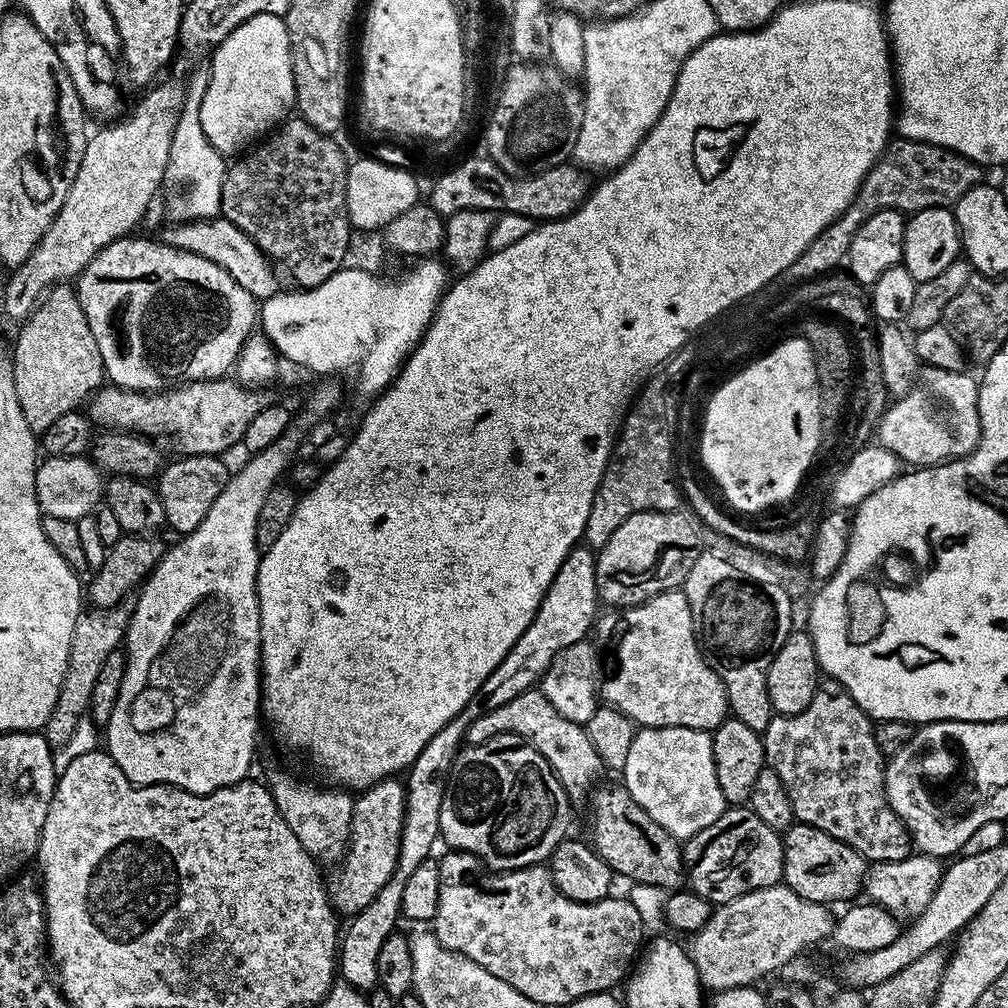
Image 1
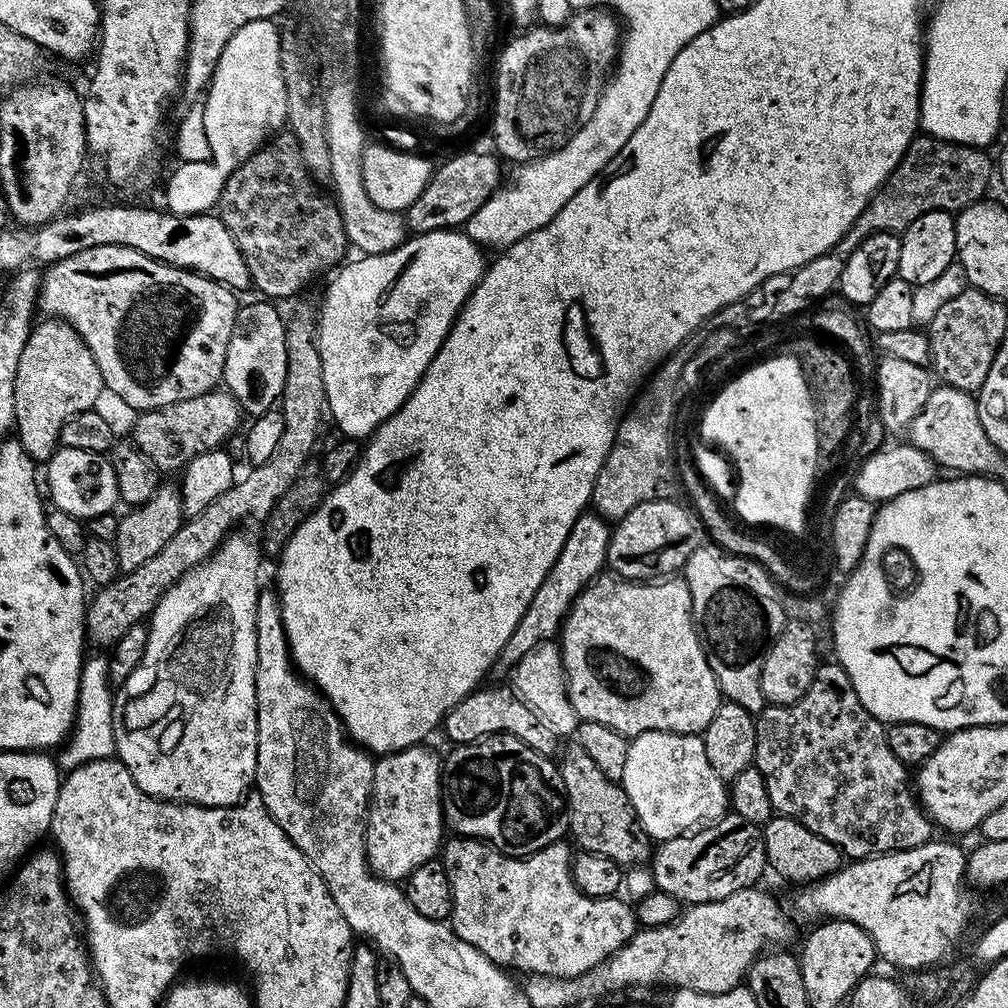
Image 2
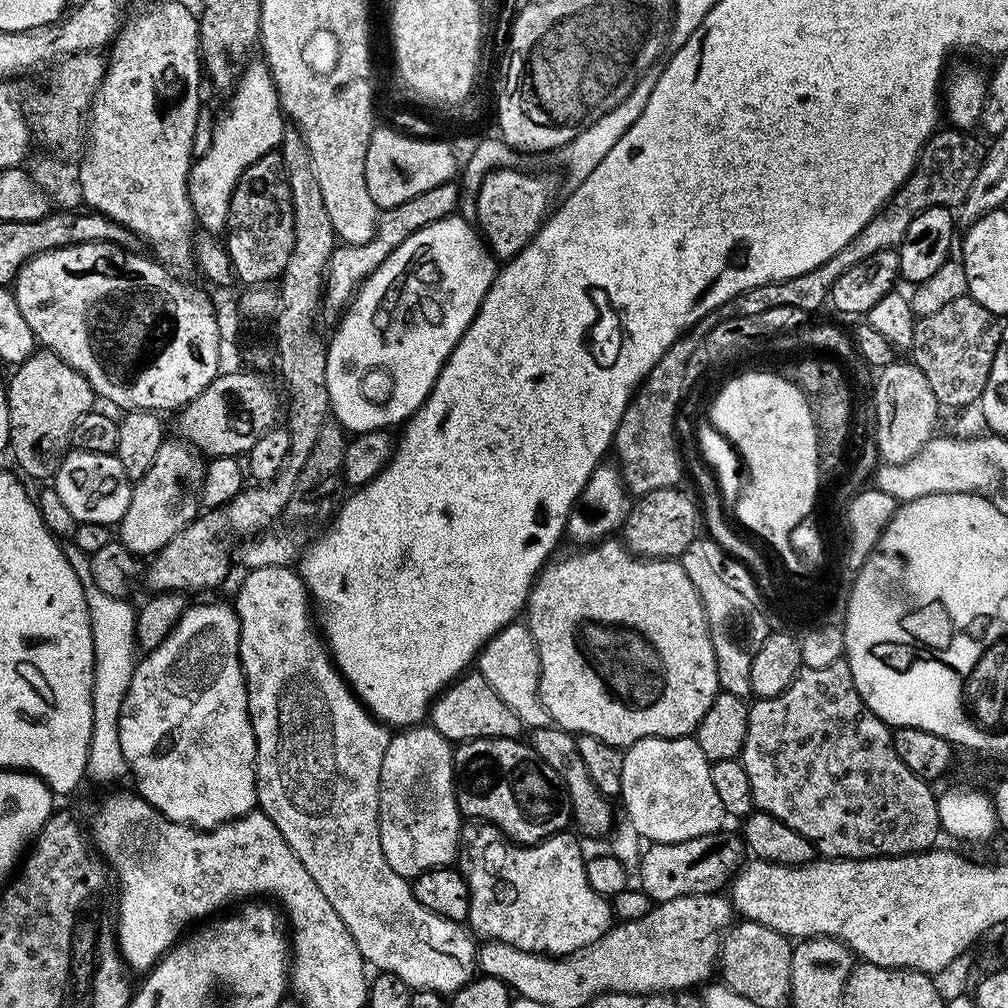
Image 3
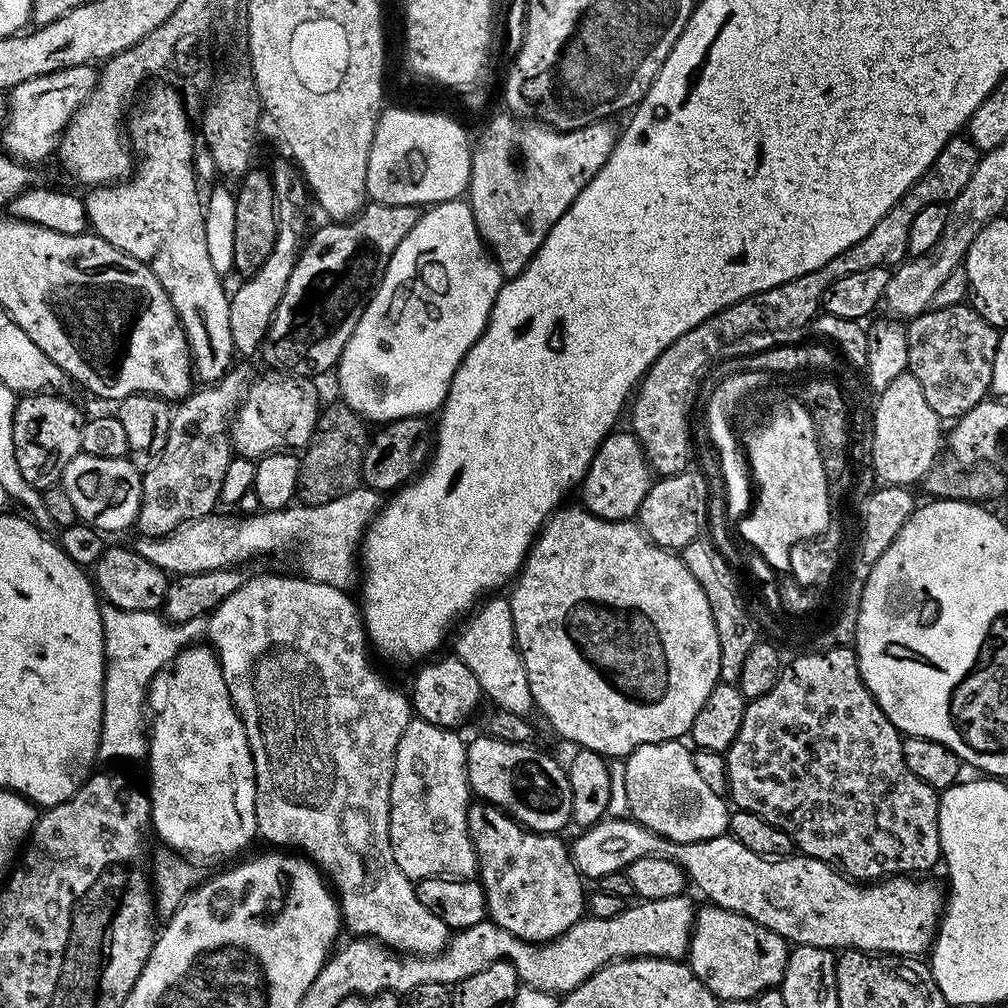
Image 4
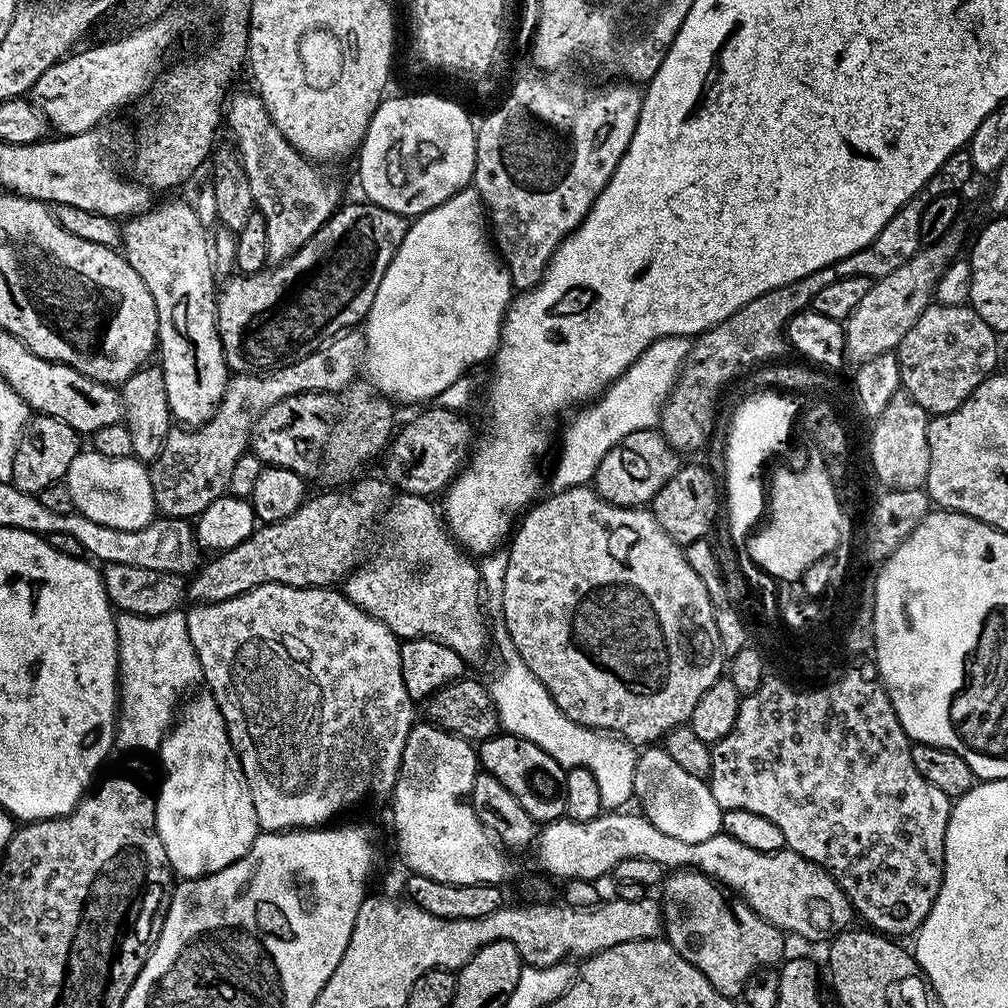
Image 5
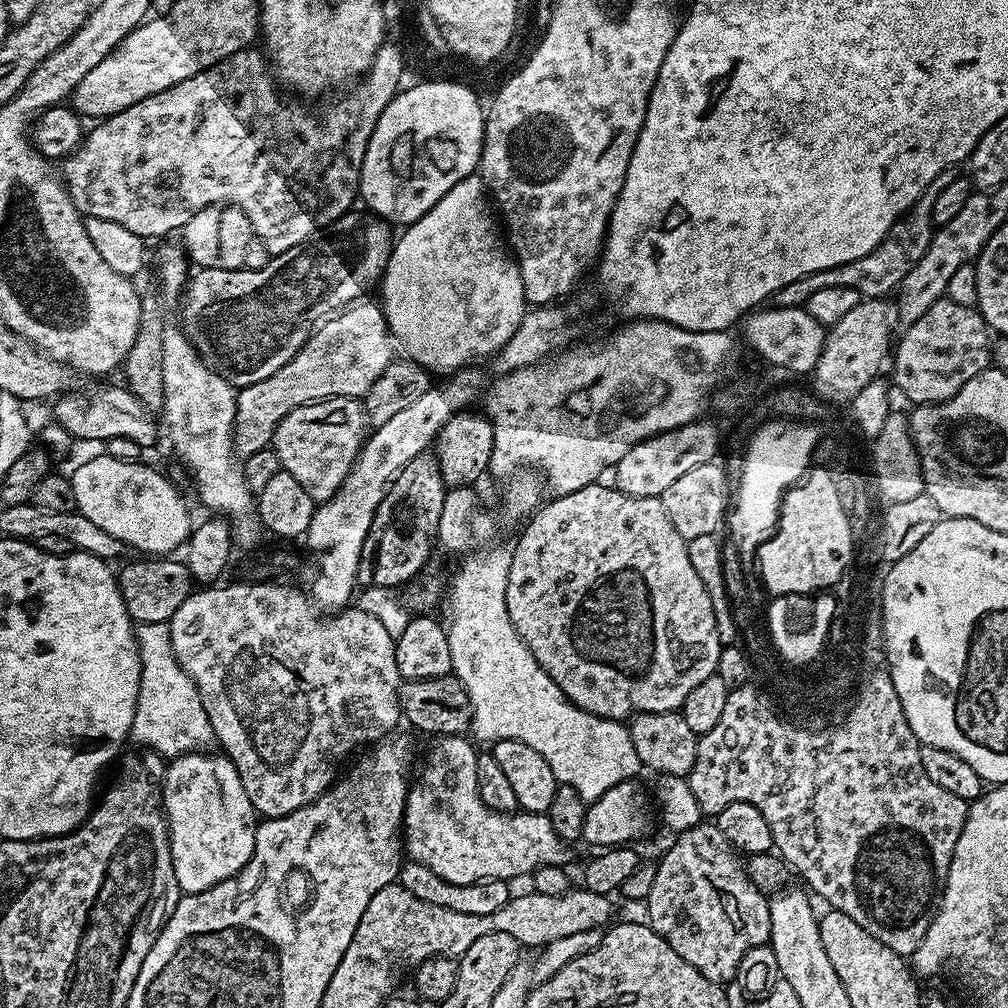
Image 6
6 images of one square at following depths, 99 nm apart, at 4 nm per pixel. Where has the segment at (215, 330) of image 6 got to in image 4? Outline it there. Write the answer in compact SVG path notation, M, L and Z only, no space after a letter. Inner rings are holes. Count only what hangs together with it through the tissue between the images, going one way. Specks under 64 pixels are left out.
M368 202L352 219L324 222L308 245L306 240L258 351L273 373L312 378L315 372L335 369L398 242L414 230L421 215L415 204Z

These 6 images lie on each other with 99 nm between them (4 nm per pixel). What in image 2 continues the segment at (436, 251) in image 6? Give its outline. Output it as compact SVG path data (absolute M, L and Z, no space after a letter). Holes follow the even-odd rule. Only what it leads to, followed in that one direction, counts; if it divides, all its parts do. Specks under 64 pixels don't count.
M443 228L437 232L409 235L404 243L399 244L394 250L390 250L386 254L361 255L356 258L360 260L350 261L351 259L349 259L335 273L337 276L329 282L328 289L324 292L324 301L320 304L320 317L315 317L314 323L316 325L316 344L320 347L322 370L324 371L324 395L330 401L330 416L336 419L336 424L344 431L345 437L367 438L371 436L377 426L386 418L393 416L404 405L406 398L410 398L410 394L418 386L422 374L438 354L442 342L448 337L448 332L456 320L456 315L460 313L462 306L468 301L468 296L476 288L476 283L483 278L486 267L486 259L484 260L483 255L485 253L482 248L472 241L464 230Z

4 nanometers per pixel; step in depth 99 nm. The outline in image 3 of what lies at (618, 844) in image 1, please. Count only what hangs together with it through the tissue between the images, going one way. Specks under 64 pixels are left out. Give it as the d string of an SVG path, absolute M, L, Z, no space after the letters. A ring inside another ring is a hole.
M549 724L546 727L533 728L529 731L529 747L534 751L560 778L566 786L568 800L571 802L572 817L575 824L588 836L604 837L611 833L613 829L616 813L614 814L607 797L590 781L590 776L583 765L582 756L578 754L576 739L573 733L569 733L562 728Z

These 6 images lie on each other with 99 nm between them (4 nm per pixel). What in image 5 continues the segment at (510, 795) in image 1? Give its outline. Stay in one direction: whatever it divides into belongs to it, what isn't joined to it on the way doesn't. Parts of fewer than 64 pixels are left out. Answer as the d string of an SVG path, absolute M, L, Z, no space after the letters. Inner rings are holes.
M497 734L478 744L478 764L522 802L522 810L541 825L561 819L566 810L566 770L550 754L521 736Z

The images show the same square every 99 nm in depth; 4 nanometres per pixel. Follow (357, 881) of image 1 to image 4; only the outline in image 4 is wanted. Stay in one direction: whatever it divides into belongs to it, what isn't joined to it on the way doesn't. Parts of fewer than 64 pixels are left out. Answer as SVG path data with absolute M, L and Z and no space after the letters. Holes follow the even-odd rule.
M419 718L409 719L406 730L402 730L402 738L398 738L398 750L394 754L394 766L392 781L390 782L390 850L394 854L394 862L398 862L398 870L402 870L402 873L405 874L406 878L415 882L417 880L425 880L431 876L442 876L445 875L449 878L472 878L477 875L478 869L476 866L476 848L472 844L472 839L468 836L468 806L470 803L470 789L468 786L468 749L466 747L465 737L460 737L461 733L459 731L453 730L451 728L443 728L442 726L434 726L430 722L421 720Z

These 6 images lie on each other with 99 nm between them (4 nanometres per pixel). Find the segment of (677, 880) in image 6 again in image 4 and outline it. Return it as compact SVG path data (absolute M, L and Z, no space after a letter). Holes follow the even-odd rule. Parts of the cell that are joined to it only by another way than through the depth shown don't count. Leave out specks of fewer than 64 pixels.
M713 903L704 907L708 908L701 907L692 924L686 963L717 1000L755 1001L766 990L779 988L784 983L789 941L734 910L726 910Z

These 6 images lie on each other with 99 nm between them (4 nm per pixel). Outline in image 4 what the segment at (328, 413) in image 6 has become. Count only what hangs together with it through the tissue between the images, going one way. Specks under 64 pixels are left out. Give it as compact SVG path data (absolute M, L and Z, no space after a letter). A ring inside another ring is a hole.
M283 374L267 375L249 383L230 421L233 453L253 462L268 452L307 448L316 432L316 423L322 411L322 399L316 389L315 379Z

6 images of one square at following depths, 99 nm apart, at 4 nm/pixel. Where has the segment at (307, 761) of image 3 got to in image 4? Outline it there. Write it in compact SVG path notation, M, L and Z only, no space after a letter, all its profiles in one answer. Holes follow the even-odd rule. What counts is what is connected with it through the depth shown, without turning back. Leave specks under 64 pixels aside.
M299 574L293 576L251 576L249 575L242 586L238 586L238 590L234 590L234 594L230 594L230 598L226 598L221 604L215 608L207 617L206 636L208 632L207 643L210 645L213 652L220 659L220 669L222 670L222 678L226 680L226 690L230 692L230 698L236 707L236 713L242 718L242 726L246 730L246 738L250 742L250 754L254 758L254 774L256 775L256 830L262 837L265 836L269 840L269 845L279 846L284 850L295 850L297 853L303 854L307 859L311 860L325 877L329 878L331 887L334 889L334 894L337 898L337 904L340 907L341 921L345 929L352 931L356 936L369 936L376 939L389 949L395 950L400 954L407 955L435 955L443 951L443 948L450 939L450 930L440 918L435 917L430 910L423 906L422 902L418 901L415 883L398 870L398 862L394 862L394 854L390 850L390 782L392 781L394 754L398 750L398 738L402 738L402 730L406 730L410 719L410 700L407 695L404 696L387 680L384 676L379 676L376 673L374 665L368 661L368 652L370 653L370 641L364 631L364 622L362 619L361 609L358 607L357 601L348 597L349 593L343 588L335 588L329 584L323 584L317 580L307 579Z

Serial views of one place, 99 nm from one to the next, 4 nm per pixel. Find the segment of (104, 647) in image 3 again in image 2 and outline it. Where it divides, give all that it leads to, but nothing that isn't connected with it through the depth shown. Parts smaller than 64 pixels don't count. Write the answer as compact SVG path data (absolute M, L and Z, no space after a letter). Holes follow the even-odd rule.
M89 655L80 672L78 702L76 703L76 722L66 743L59 749L58 764L61 769L71 770L86 762L111 760L116 756L116 739L114 726L118 719L114 707L114 692L108 683L108 656Z

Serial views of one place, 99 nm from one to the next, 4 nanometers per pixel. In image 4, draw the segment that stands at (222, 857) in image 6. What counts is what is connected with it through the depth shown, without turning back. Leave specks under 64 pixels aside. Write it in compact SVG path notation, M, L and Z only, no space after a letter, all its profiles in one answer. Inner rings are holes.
M196 647L183 648L172 663L155 676L148 688L146 708L151 716L146 765L148 776L152 779L151 827L154 832L156 828L169 849L200 861L232 856L242 851L251 842L252 836L257 835L256 775L250 742L246 738L242 718L236 713L230 692L226 690L220 659L211 647Z

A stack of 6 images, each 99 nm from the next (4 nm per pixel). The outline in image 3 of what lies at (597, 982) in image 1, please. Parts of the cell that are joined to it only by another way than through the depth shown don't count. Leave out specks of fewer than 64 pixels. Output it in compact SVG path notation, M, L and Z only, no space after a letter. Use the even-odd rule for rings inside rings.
M468 822L461 827L458 870L464 875L470 890L470 910L466 924L473 937L484 942L506 942L518 950L553 958L585 951L603 938L614 924L612 906L609 897L598 894L594 886L590 886L584 865L586 852L580 849L579 842L570 833L568 830L557 832L539 844L525 846L510 842L492 824Z

